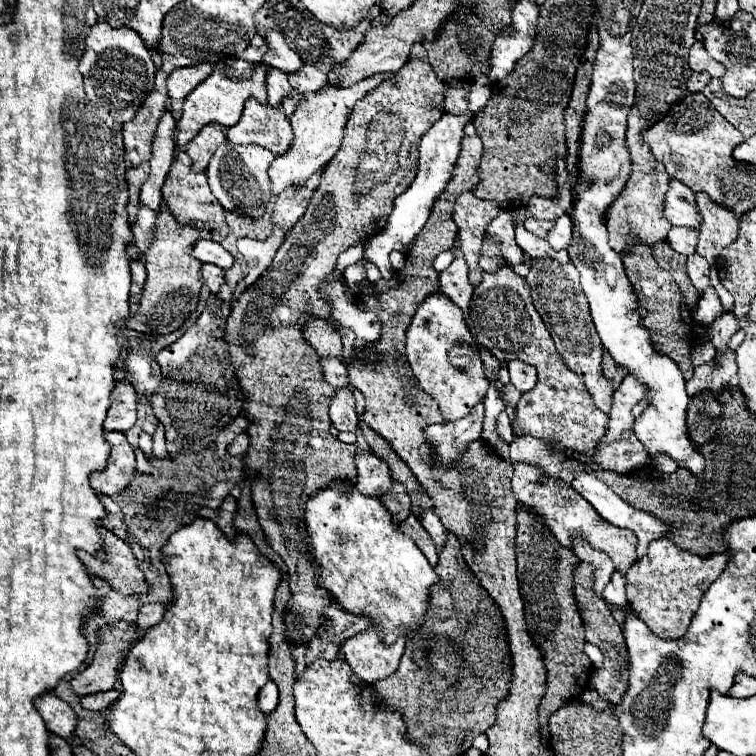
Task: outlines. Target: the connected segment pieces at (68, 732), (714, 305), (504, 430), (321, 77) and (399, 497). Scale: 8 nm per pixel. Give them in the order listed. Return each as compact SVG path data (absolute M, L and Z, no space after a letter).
M44 693L34 699L34 705L36 705L40 717L44 719L48 731L52 731L52 733L56 731L56 735L60 735L64 739L72 737L74 727L76 727L76 715L66 701L58 699L52 693Z
M708 285L708 287L702 291L700 301L698 301L698 319L702 319L704 325L710 325L720 313L722 313L720 299L718 299L714 287Z
M500 413L498 419L496 419L496 433L506 441L506 443L512 443L514 441L514 435L512 435L512 427L510 427L510 419L506 413Z
M304 63L300 71L288 73L288 81L290 81L290 85L294 89L306 93L306 91L318 91L318 89L322 89L328 83L328 77L326 77L326 73L318 65Z
M394 483L384 495L382 495L384 505L388 507L388 511L392 513L392 521L394 525L400 525L408 515L410 515L410 497L404 489L404 485Z

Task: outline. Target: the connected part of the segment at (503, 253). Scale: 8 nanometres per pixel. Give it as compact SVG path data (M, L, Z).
M501 209L500 215L486 227L486 239L480 251L480 267L494 269L500 265L500 261L506 259L510 265L516 265L526 259L526 251L514 239L514 223L510 211Z

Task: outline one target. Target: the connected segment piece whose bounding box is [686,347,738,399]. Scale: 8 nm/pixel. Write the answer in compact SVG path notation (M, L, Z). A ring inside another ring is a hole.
M730 347L724 349L718 357L708 361L706 365L700 365L694 369L694 377L686 383L688 397L692 399L694 395L700 393L720 393L724 385L736 385L736 357Z

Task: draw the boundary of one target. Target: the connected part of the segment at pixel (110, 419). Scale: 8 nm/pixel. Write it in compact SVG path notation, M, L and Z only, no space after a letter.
M118 383L110 397L110 409L104 419L106 431L128 431L136 423L136 393L130 383Z

